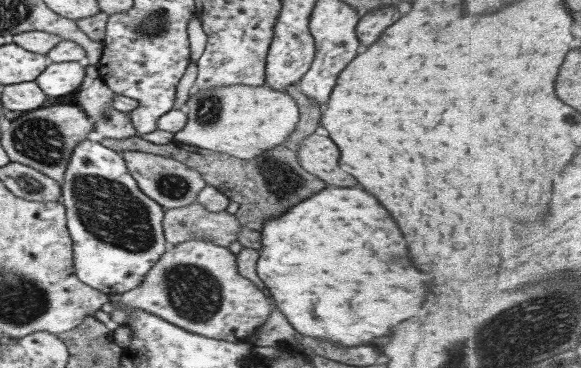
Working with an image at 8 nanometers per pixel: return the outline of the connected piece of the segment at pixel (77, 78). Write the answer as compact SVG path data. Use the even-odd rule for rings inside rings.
M85 62L51 63L35 80L48 98L78 92L85 76Z

